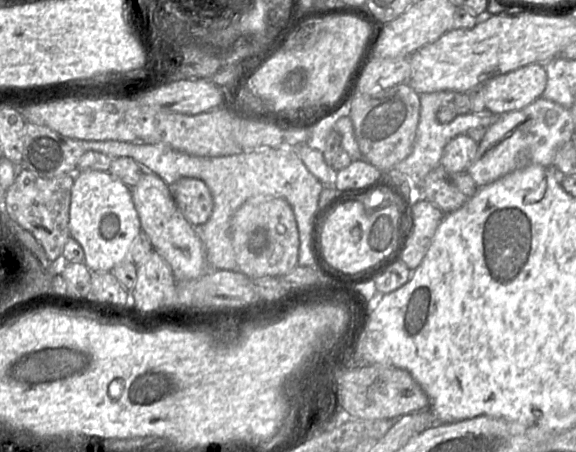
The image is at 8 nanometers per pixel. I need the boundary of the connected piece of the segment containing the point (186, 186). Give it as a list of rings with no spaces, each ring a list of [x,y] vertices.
[[[180,178],[171,185],[171,193],[180,212],[192,226],[200,227],[210,218],[213,198],[202,180]]]

